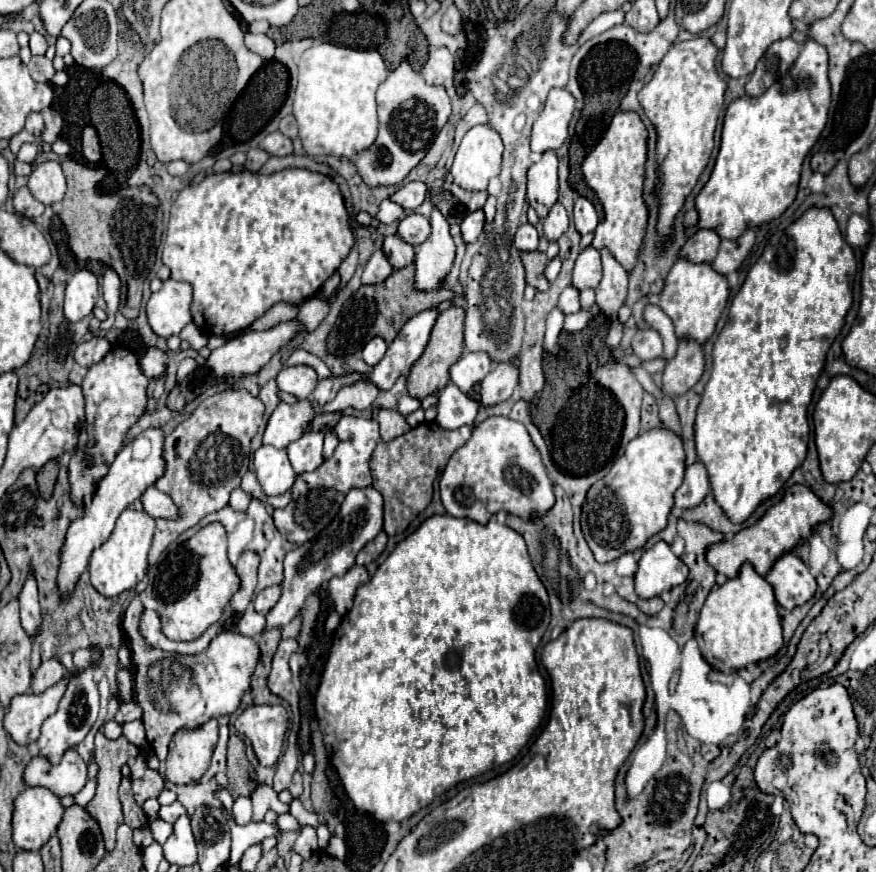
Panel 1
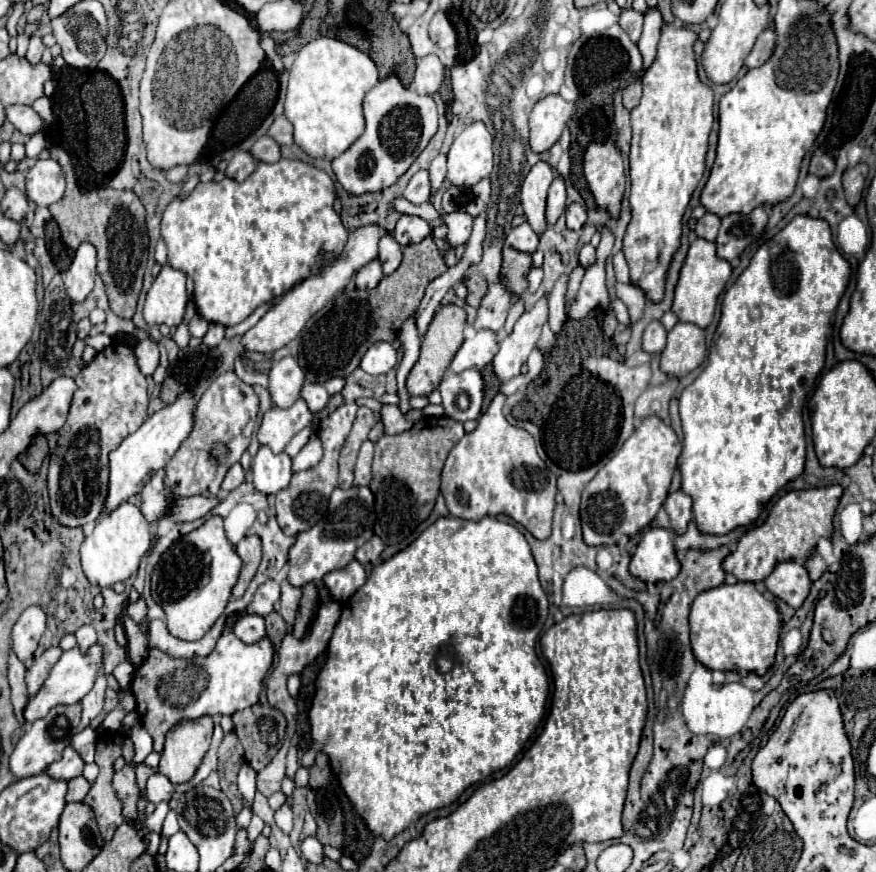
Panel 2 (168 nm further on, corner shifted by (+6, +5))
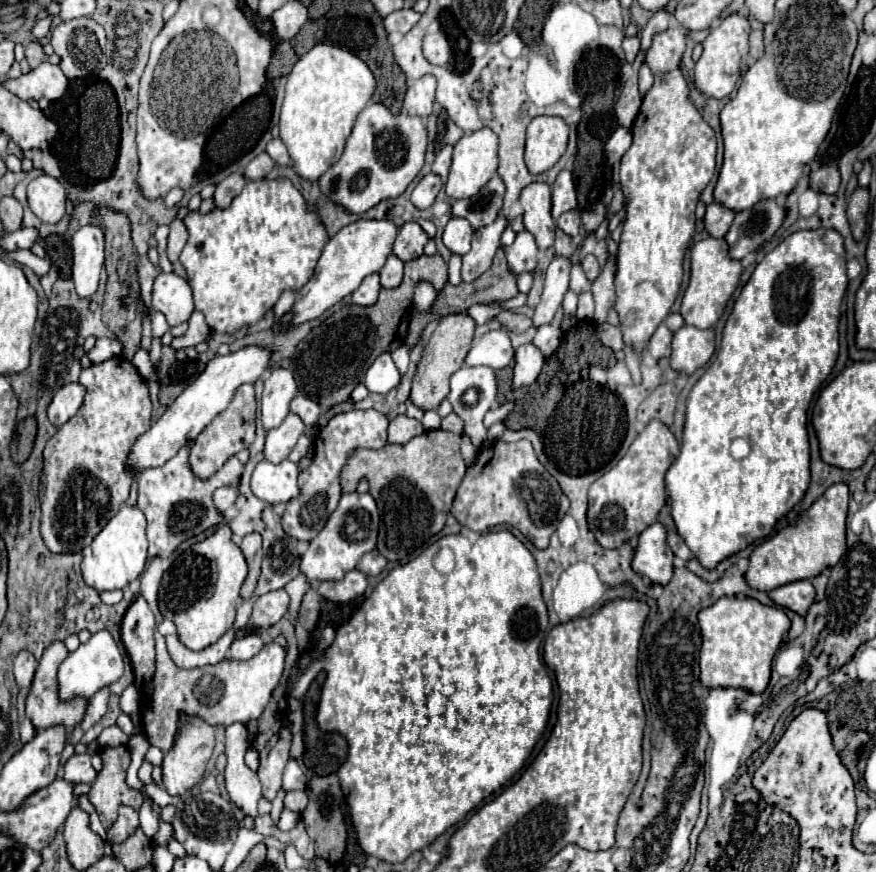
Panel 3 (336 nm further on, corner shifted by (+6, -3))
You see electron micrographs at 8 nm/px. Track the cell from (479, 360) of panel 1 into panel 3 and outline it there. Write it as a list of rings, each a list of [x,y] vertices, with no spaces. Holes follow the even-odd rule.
[[[489,331],[481,339],[477,339],[465,359],[467,365],[487,365],[493,369],[503,369],[513,361],[515,347],[507,331]]]

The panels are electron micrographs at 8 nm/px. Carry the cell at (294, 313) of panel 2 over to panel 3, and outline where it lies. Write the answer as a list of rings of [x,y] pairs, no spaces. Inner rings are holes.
[[[359,219],[343,227],[337,235],[333,235],[319,257],[313,277],[309,279],[307,285],[303,285],[297,291],[297,301],[291,309],[295,313],[293,323],[301,325],[305,321],[319,317],[337,301],[351,295],[361,285],[363,277],[381,271],[381,267],[385,265],[385,259],[391,255],[391,247],[397,237],[397,231],[399,227],[389,219]]]

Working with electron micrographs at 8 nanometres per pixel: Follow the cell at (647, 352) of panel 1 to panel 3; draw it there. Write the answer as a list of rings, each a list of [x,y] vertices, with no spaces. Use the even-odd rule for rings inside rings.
[[[663,323],[657,327],[657,331],[653,333],[653,339],[649,341],[649,353],[655,359],[661,357],[669,357],[671,355],[671,339],[673,339],[673,331],[669,331]]]

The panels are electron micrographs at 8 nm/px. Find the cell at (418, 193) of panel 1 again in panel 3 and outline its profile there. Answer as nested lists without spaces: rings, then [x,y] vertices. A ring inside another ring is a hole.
[[[437,173],[425,175],[425,177],[417,183],[417,187],[413,189],[413,193],[411,193],[411,203],[413,203],[417,209],[427,209],[427,207],[431,207],[433,201],[435,201],[435,197],[437,197],[437,193],[439,193],[437,187],[439,187],[439,191],[441,191],[443,179],[441,179]]]

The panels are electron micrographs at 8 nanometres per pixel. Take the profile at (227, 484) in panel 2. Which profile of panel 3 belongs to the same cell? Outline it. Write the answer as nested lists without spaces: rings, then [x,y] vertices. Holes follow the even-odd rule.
[[[193,441],[179,449],[179,453],[169,459],[161,467],[145,469],[139,475],[139,501],[137,507],[147,517],[147,539],[149,539],[149,555],[151,557],[169,557],[183,541],[193,535],[207,531],[223,523],[223,515],[213,505],[213,491],[225,485],[237,485],[243,474],[243,465],[233,455],[227,463],[213,473],[209,479],[197,477],[189,467],[189,451]]]

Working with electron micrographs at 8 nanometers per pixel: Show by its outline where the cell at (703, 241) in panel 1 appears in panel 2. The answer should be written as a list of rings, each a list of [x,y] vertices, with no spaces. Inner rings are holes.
[[[705,213],[705,215],[697,221],[697,225],[695,225],[695,233],[697,233],[697,237],[701,237],[701,239],[705,239],[705,241],[715,241],[717,231],[719,231],[719,225],[721,225],[721,219],[719,219],[717,215]]]

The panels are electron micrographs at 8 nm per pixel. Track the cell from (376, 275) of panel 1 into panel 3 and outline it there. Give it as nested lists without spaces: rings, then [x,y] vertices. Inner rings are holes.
[[[373,273],[373,275],[367,275],[363,279],[363,283],[353,291],[353,305],[361,305],[361,307],[369,307],[369,305],[375,305],[377,303],[377,295],[381,291],[381,285],[379,285],[379,275]]]

